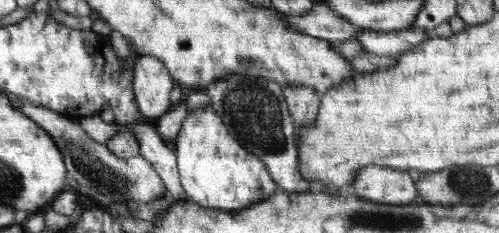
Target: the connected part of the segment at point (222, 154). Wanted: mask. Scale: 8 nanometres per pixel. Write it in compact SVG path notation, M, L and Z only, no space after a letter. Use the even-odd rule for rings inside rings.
M209 104L206 108L188 108L186 118L178 131L174 144L177 169L188 198L202 207L234 212L248 208L254 203L266 200L270 195L279 192L280 188L272 181L266 165L255 154L250 154L228 132L223 120Z

